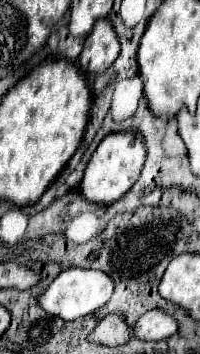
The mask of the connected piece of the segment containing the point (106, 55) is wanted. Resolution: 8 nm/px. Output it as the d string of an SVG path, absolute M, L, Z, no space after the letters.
M109 18L97 20L93 32L85 38L83 52L79 56L79 68L93 76L105 72L119 56L119 40Z

